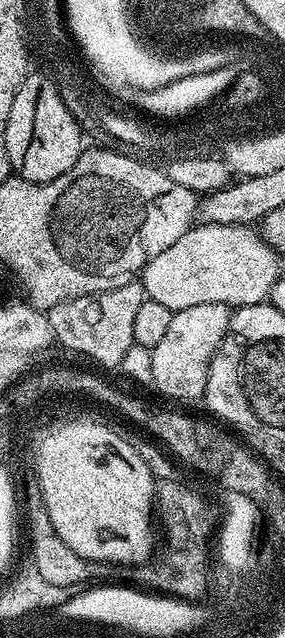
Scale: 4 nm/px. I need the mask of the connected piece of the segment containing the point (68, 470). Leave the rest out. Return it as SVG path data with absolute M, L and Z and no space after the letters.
M73 419L71 422L61 423L53 427L52 432L36 448L36 480L40 483L40 496L44 499L43 511L54 522L56 531L55 539L66 542L74 554L82 558L96 560L103 566L144 566L149 563L152 556L152 528L154 532L154 501L156 499L156 480L148 464L137 452L135 443L123 440L112 428L107 428L104 424L95 424L92 420Z

